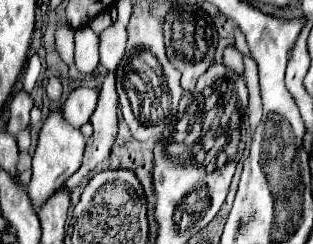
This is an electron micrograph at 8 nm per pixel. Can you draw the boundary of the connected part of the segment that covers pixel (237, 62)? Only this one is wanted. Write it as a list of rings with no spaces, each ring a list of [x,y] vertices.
[[[227,47],[225,55],[223,55],[223,65],[229,67],[231,71],[243,75],[245,73],[245,65],[243,65],[243,55],[235,49],[235,47]]]

